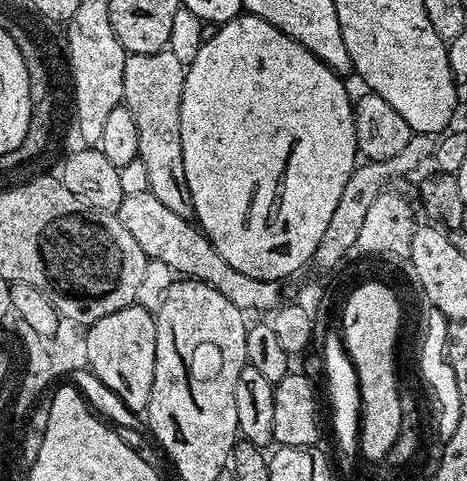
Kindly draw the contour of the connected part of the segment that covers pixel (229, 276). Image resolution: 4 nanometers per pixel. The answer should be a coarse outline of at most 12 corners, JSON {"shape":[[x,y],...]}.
{"shape":[[150,191],[117,216],[137,247],[233,307],[271,311],[280,282],[241,275]]}

